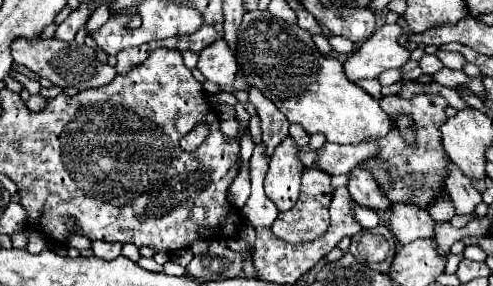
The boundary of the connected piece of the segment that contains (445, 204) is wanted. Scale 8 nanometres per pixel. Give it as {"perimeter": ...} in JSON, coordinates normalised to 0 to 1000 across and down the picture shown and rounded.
{"perimeter":[[[899,675],[899,689],[890,689],[890,696],[882,696],[882,710],[866,738],[882,766],[882,780],[903,780],[923,752],[923,731],[915,731],[907,675]]]}

